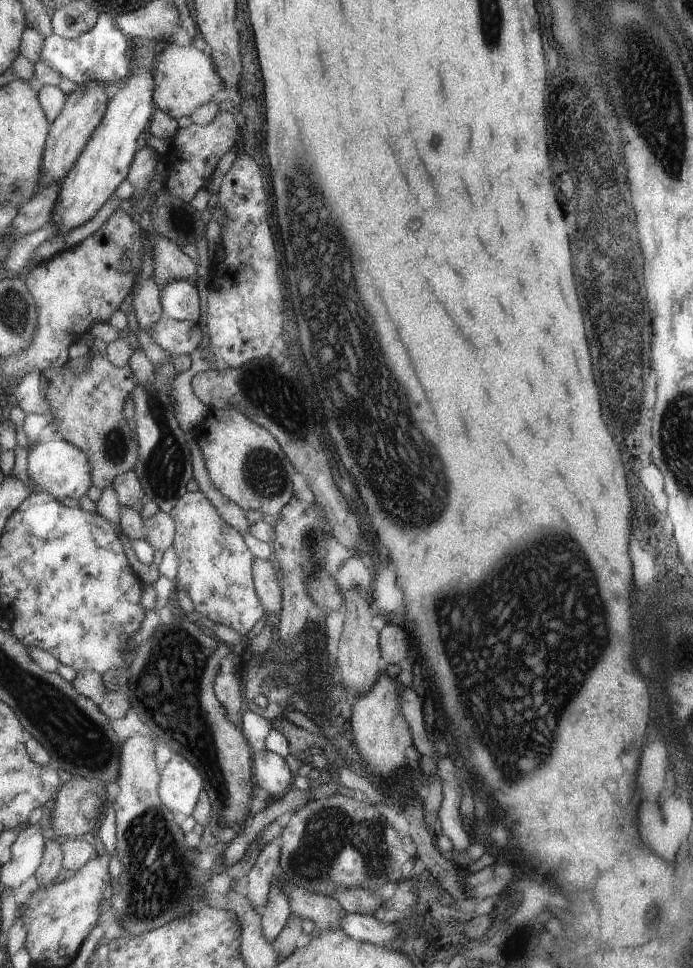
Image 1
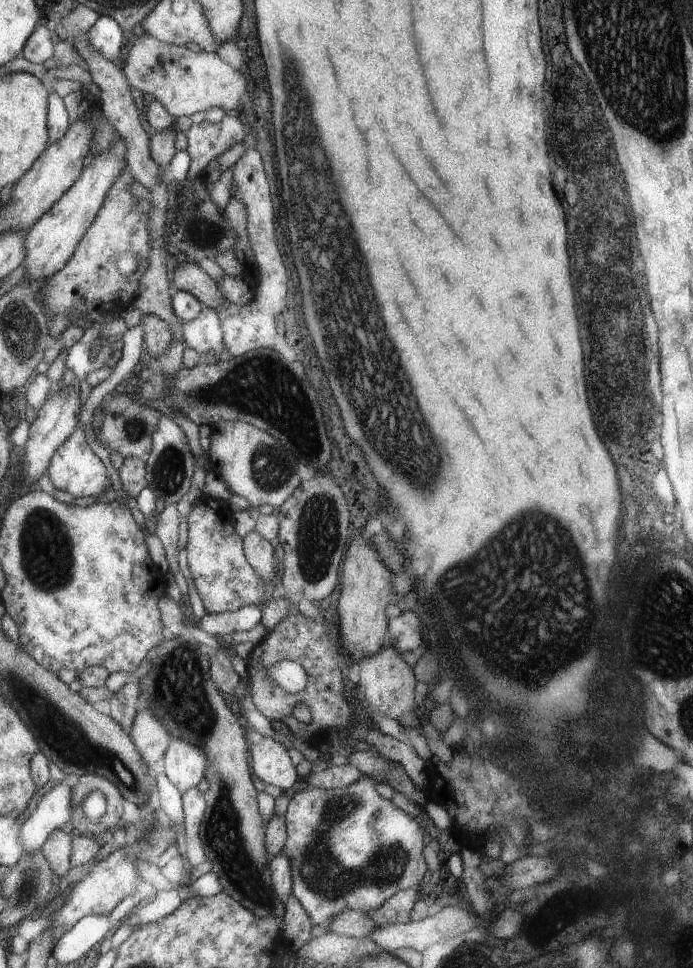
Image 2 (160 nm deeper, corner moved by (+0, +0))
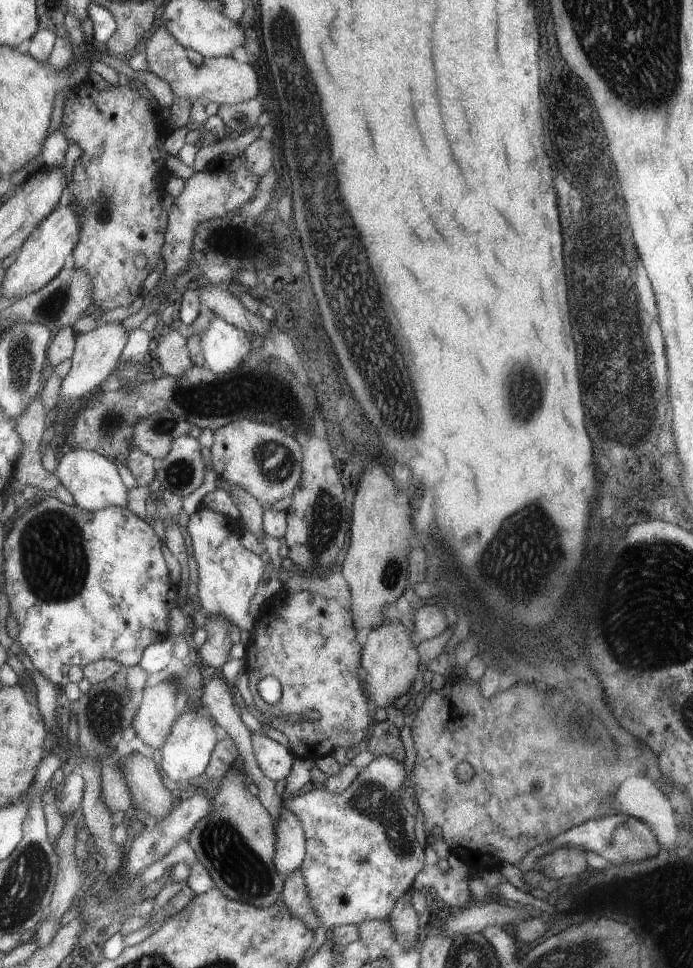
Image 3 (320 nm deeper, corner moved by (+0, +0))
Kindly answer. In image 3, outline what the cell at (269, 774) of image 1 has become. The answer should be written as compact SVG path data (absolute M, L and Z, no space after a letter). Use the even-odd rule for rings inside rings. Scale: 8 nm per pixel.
M251 734L250 743L259 768L269 780L275 783L289 774L294 759L289 748L283 748L267 735Z

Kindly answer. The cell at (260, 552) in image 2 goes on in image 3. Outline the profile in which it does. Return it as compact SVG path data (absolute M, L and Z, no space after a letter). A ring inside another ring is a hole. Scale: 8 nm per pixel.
M239 485L230 486L230 495L241 511L241 524L245 530L251 532L259 542L262 542L262 511L264 506Z

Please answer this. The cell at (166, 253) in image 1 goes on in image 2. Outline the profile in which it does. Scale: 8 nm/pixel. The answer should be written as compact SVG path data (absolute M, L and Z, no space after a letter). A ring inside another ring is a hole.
M197 263L180 264L172 284L175 290L192 292L205 307L216 311L227 303L217 281L213 280Z

